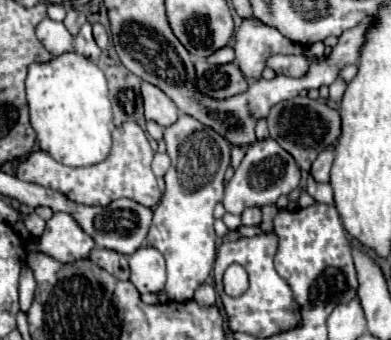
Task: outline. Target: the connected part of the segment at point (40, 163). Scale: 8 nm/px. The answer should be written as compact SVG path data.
M124 122L112 130L112 148L102 162L94 166L84 166L84 168L68 168L56 162L44 150L34 150L26 156L26 160L18 164L16 176L24 182L40 184L44 188L62 192L72 202L84 204L84 206L108 206L112 200L130 198L142 206L152 208L158 204L162 196L156 184L156 176L150 170L152 156L154 156L154 150L150 148L146 132L136 122Z

